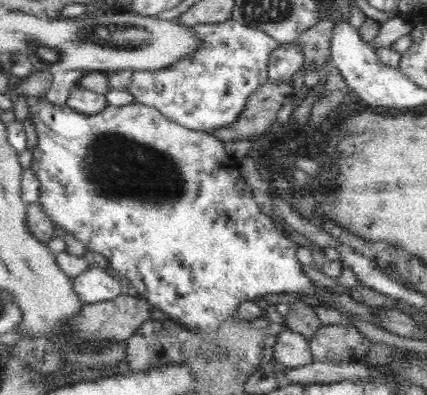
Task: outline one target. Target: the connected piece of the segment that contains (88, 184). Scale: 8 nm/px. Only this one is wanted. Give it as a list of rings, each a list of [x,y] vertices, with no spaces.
[[[35,96],[28,97],[28,105],[29,114],[31,114],[29,118],[35,124],[35,130],[39,136],[35,150],[33,150],[31,168],[37,174],[41,184],[38,201],[43,206],[43,210],[53,220],[55,227],[62,227],[65,231],[72,233],[85,245],[86,250],[96,251],[112,260],[111,267],[115,273],[120,275],[121,280],[130,281],[131,285],[137,288],[139,296],[149,301],[151,306],[158,308],[171,319],[186,325],[192,331],[214,334],[221,327],[221,323],[226,326],[230,324],[230,320],[233,315],[236,315],[236,311],[243,301],[255,301],[256,298],[261,298],[269,293],[296,292],[307,297],[319,298],[325,304],[331,304],[349,321],[363,319],[363,321],[377,326],[377,308],[358,303],[349,294],[339,292],[339,288],[332,291],[322,289],[305,273],[305,267],[299,262],[296,255],[298,245],[289,238],[287,233],[277,229],[272,218],[261,212],[255,198],[251,195],[251,188],[238,172],[237,165],[225,152],[223,142],[213,136],[211,132],[183,127],[167,119],[158,109],[139,102],[124,106],[109,105],[103,111],[95,114],[79,113],[69,109],[67,105],[53,105],[45,99],[36,99]]]

